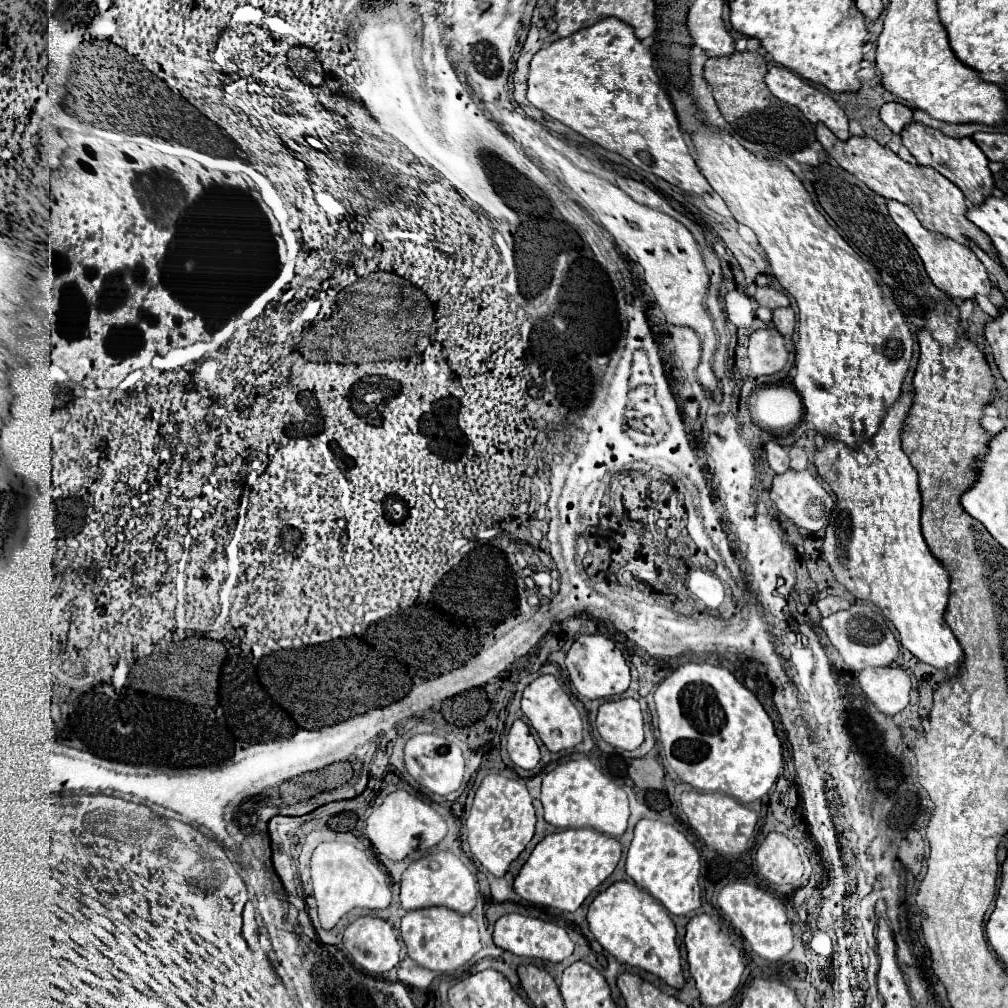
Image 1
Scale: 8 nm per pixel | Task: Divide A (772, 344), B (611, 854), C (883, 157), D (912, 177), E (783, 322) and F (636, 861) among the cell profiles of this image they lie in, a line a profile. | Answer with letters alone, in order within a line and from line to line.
A
B
C D
E
F

